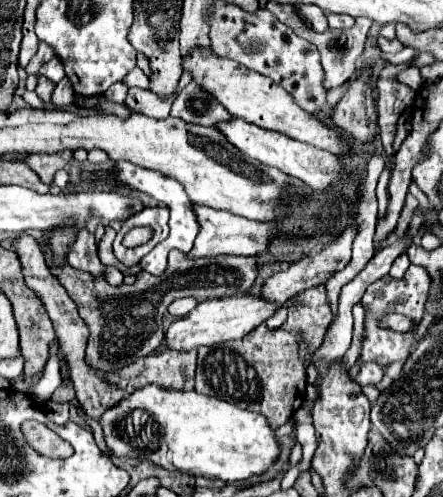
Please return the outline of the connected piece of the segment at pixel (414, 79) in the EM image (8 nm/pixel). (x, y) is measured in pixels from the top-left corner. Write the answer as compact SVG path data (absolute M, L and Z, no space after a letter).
M406 67L404 71L400 71L400 73L396 75L396 81L400 81L400 83L406 83L410 89L418 91L418 89L422 87L420 69L416 69L416 67Z

